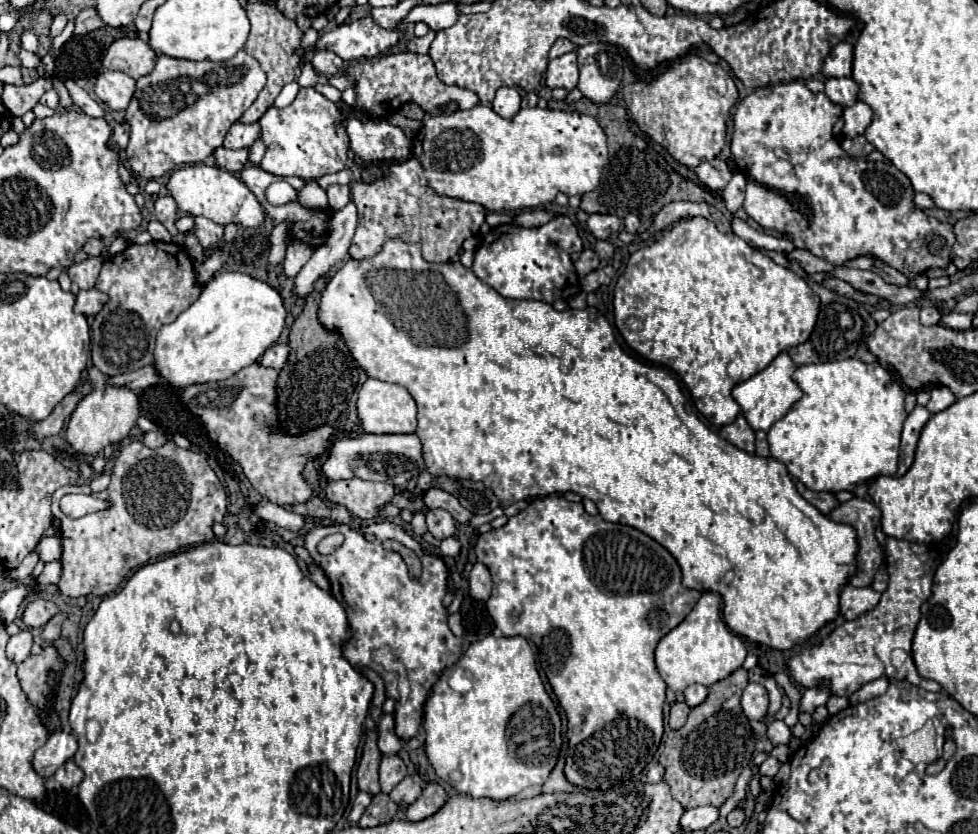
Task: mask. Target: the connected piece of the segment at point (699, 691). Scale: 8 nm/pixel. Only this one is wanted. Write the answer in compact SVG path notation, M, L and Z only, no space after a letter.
M692 684L692 686L688 686L688 688L684 690L684 702L686 702L688 706L698 706L700 702L704 702L706 694L708 694L708 688L706 688L706 686Z

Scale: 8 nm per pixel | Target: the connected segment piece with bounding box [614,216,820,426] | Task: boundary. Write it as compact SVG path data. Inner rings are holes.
M702 216L680 220L670 230L666 230L662 238L654 240L650 246L646 246L642 250L634 252L630 256L630 260L628 260L628 266L624 270L624 276L618 278L618 284L616 284L616 290L614 290L614 322L616 322L616 328L620 330L622 338L626 340L626 344L630 348L634 348L642 358L646 358L650 362L656 362L656 364L668 368L670 372L678 374L680 380L688 386L696 410L712 426L726 426L726 424L730 424L738 416L740 406L730 396L730 392L732 392L732 388L736 384L740 384L740 382L748 380L750 376L754 376L756 372L764 370L778 354L786 352L792 346L800 346L800 344L804 344L810 338L810 334L812 334L812 330L816 326L818 308L820 308L820 298L818 298L818 294L812 292L812 288L806 284L806 280L802 280L800 276L796 276L792 270L788 270L784 266L778 266L768 256L756 252L748 242L744 242L736 234L732 234L732 232L730 234L724 234L724 232L720 232L712 220L702 218ZM632 320L638 320L642 326L638 330L632 330L630 328L630 322Z

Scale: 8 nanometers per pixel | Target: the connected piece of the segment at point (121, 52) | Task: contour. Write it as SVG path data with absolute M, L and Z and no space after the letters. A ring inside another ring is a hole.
M120 38L108 46L102 64L108 70L120 70L138 80L154 70L156 54L140 38Z

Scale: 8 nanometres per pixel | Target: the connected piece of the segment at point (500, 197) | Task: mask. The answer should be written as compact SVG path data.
M478 104L470 110L456 110L448 116L426 118L424 126L414 136L412 152L420 158L430 184L440 194L482 204L488 212L520 212L546 208L558 192L566 196L592 192L600 184L604 160L608 158L608 140L600 124L586 114L550 108L522 108L512 120L506 120L490 106Z

